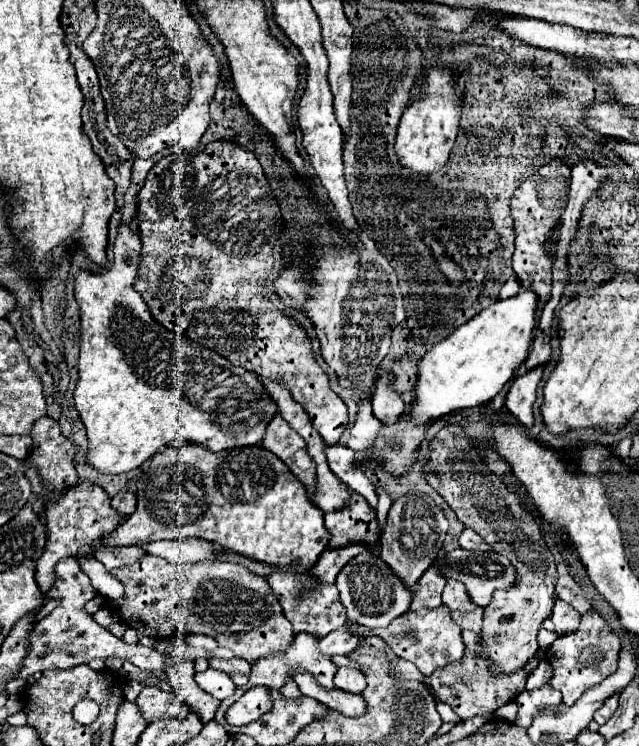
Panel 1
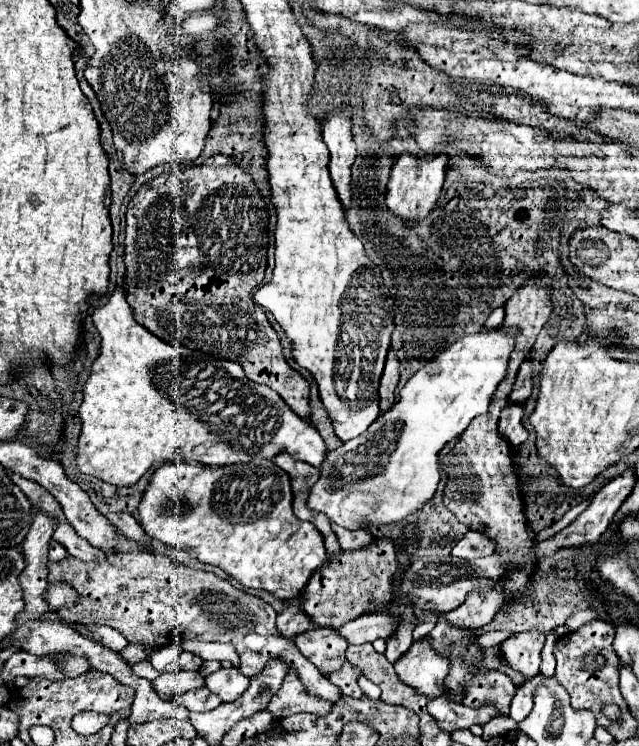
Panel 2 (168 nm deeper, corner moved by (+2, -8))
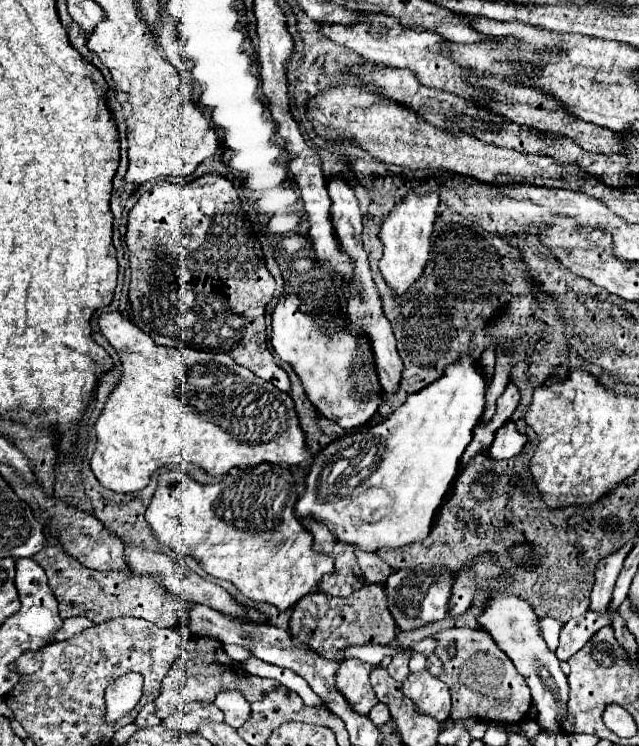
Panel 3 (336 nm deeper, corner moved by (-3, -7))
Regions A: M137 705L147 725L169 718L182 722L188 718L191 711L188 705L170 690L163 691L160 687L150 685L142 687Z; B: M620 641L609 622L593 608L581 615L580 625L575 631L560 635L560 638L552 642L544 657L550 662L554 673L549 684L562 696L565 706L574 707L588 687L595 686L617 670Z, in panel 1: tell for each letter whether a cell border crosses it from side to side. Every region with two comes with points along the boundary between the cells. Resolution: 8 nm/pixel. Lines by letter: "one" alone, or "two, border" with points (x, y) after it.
A: one
B: one

